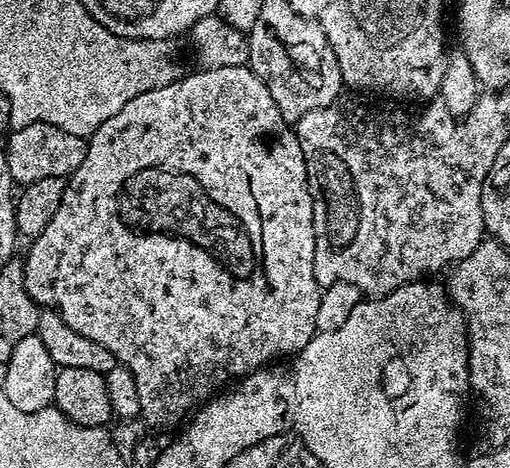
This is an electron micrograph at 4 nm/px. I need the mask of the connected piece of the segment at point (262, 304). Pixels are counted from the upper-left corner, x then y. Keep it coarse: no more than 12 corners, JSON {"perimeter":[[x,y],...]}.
{"perimeter":[[248,66],[90,135],[24,290],[152,426],[317,334],[318,202]]}

